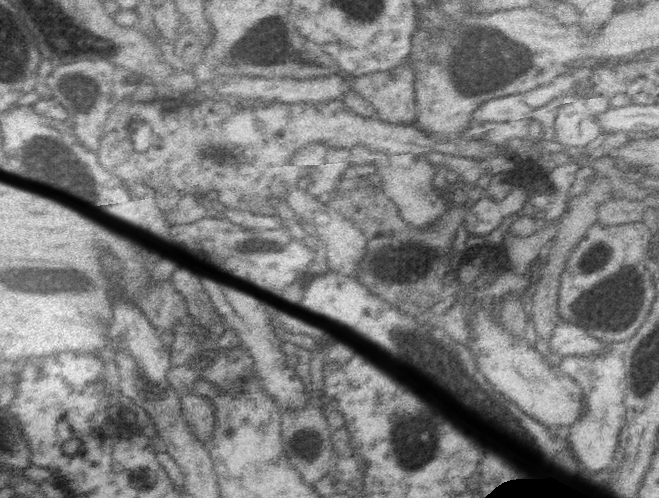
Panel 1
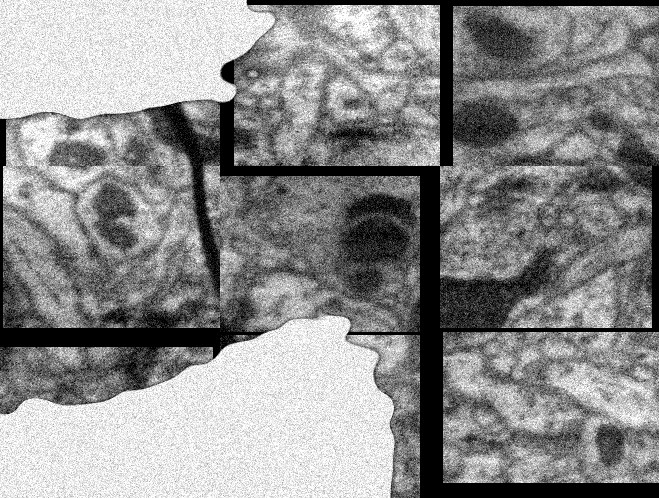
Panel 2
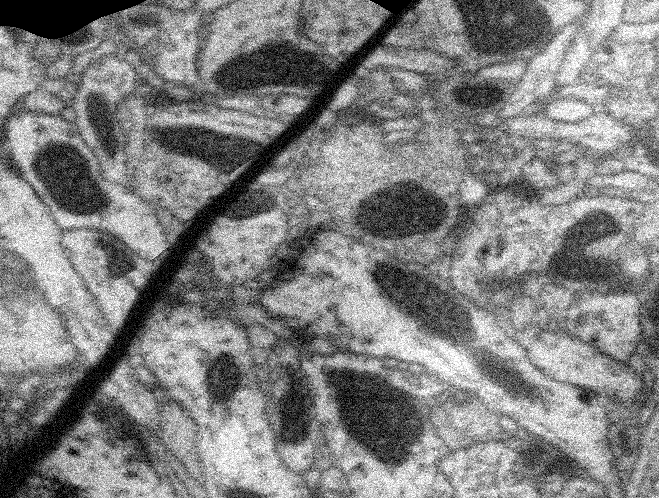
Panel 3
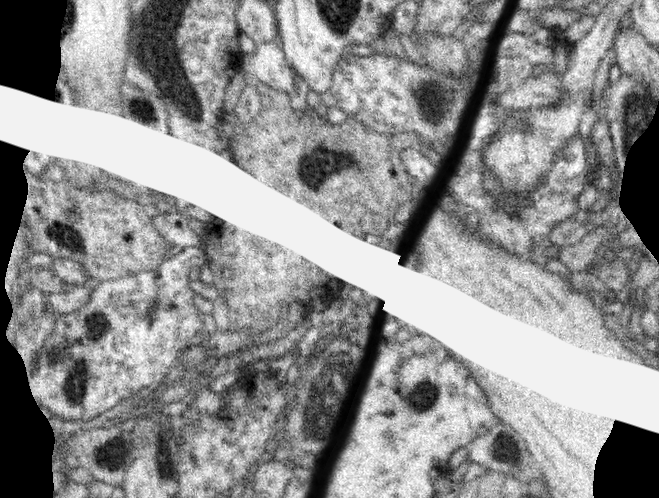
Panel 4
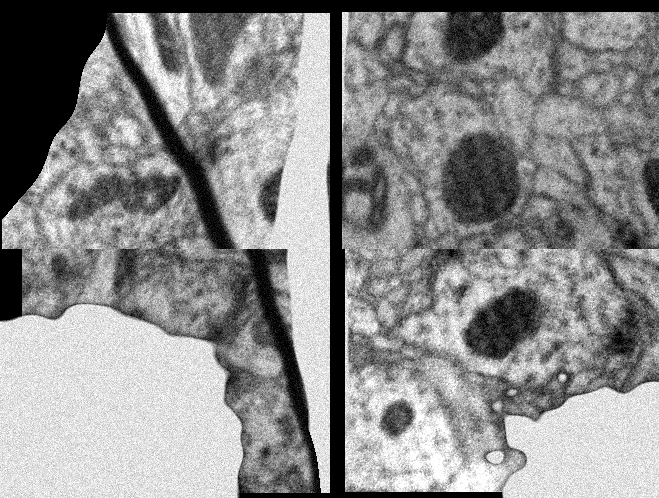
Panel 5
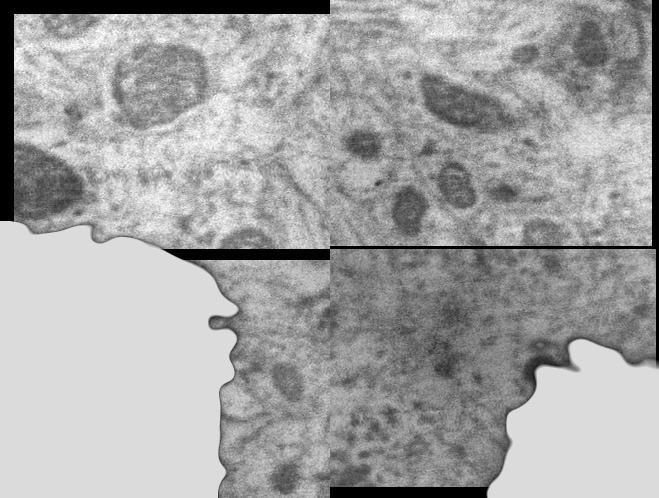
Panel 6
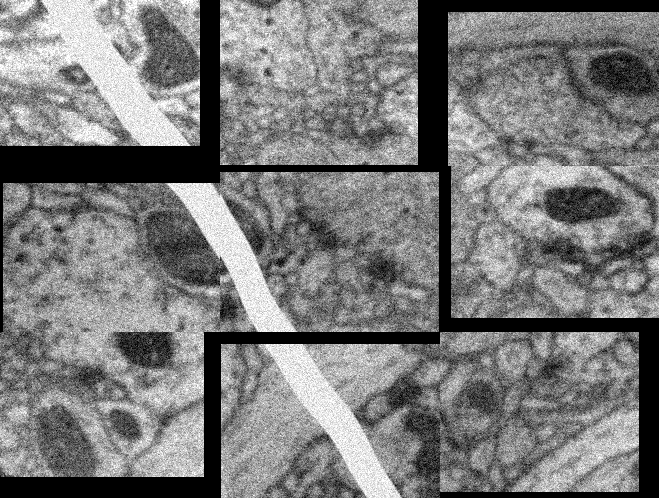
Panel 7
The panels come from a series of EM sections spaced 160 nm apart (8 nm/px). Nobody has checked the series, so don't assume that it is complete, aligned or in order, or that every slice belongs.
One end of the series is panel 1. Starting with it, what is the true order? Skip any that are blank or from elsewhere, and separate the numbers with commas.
1, 3, 2, 6, 5, 4, 7

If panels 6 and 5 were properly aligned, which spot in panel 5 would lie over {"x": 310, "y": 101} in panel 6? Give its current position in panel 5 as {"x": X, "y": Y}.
{"x": 582, "y": 58}

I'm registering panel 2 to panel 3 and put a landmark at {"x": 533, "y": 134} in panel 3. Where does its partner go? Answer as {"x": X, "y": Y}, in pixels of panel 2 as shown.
{"x": 538, "y": 164}

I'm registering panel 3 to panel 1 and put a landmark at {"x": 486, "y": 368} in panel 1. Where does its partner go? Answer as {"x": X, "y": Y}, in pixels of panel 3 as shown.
{"x": 499, "y": 322}

